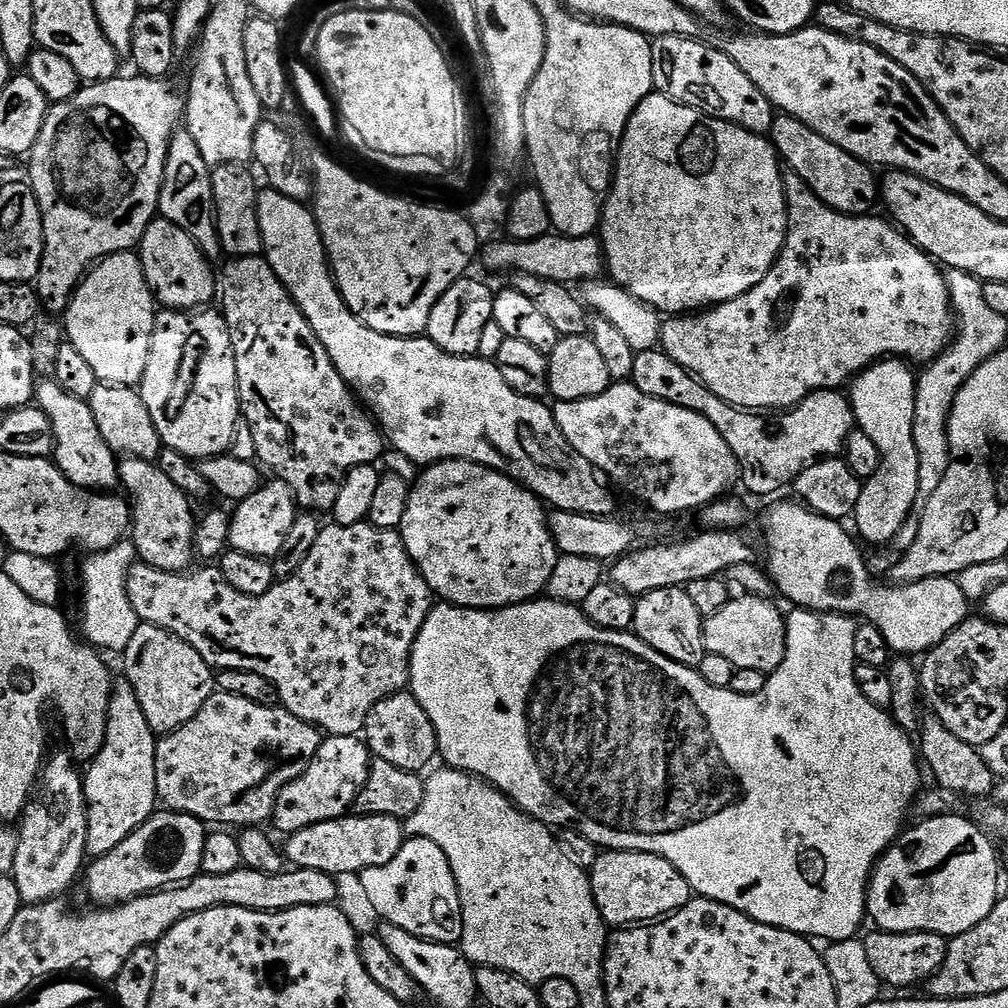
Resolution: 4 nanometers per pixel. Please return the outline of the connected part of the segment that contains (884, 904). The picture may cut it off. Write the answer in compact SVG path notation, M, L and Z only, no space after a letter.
M949 814L947 816L935 816L929 820L920 820L916 825L909 827L896 837L896 841L892 843L884 851L883 856L876 862L871 877L868 881L868 890L866 893L866 912L873 920L875 927L882 932L933 932L945 938L951 938L962 934L966 930L970 930L974 926L978 926L978 922L982 922L982 918L986 918L986 914L990 914L990 910L994 910L1000 892L1000 860L996 857L997 845L994 843L993 837L984 831L983 827L975 819L967 820L964 816L956 816L957 814Z

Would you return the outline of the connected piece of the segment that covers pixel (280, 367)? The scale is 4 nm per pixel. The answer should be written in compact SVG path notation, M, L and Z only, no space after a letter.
M233 256L227 263L218 272L218 304L221 304L234 346L240 414L250 426L250 434L254 434L256 460L265 469L268 467L275 479L290 486L301 509L317 514L331 513L346 474L354 466L376 464L386 451L385 437L355 391L349 388L342 374L338 374L334 362L330 362L326 346L318 342L318 334L314 334L310 322L278 274L274 274L267 258Z

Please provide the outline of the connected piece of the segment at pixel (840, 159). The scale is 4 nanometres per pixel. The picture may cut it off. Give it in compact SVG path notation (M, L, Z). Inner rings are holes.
M777 115L772 121L772 128L768 133L769 139L776 148L776 153L781 161L804 182L808 188L824 205L838 213L845 213L847 216L864 216L869 215L878 204L880 198L880 184L876 180L873 167L864 163L860 159L854 158L853 155L846 153L841 147L835 146L829 139L822 138L814 130L810 130L802 122L798 122L793 116Z

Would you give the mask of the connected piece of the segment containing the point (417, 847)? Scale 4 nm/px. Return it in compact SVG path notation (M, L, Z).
M421 836L405 839L402 850L386 862L386 866L374 866L370 870L359 873L358 881L364 887L364 896L372 903L372 908L381 917L381 921L402 926L402 930L410 930L418 938L433 940L439 944L459 945L462 938L462 906L458 886L454 882L454 874L450 870L450 862L446 862L446 854Z

